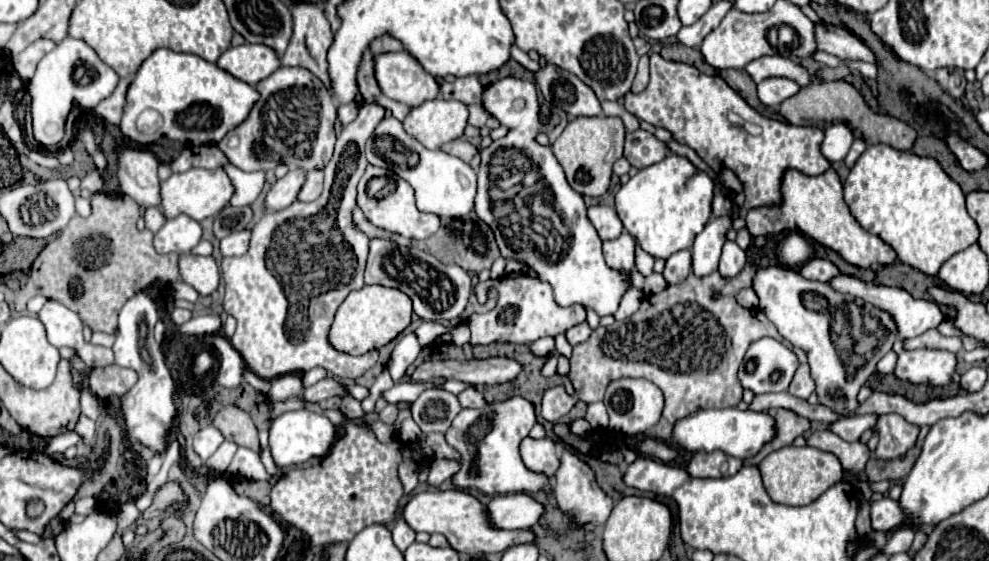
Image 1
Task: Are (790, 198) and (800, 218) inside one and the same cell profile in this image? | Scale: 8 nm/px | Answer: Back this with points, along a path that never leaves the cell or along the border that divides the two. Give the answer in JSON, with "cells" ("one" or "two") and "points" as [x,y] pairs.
{"cells":"one","points":[[801,217]]}

